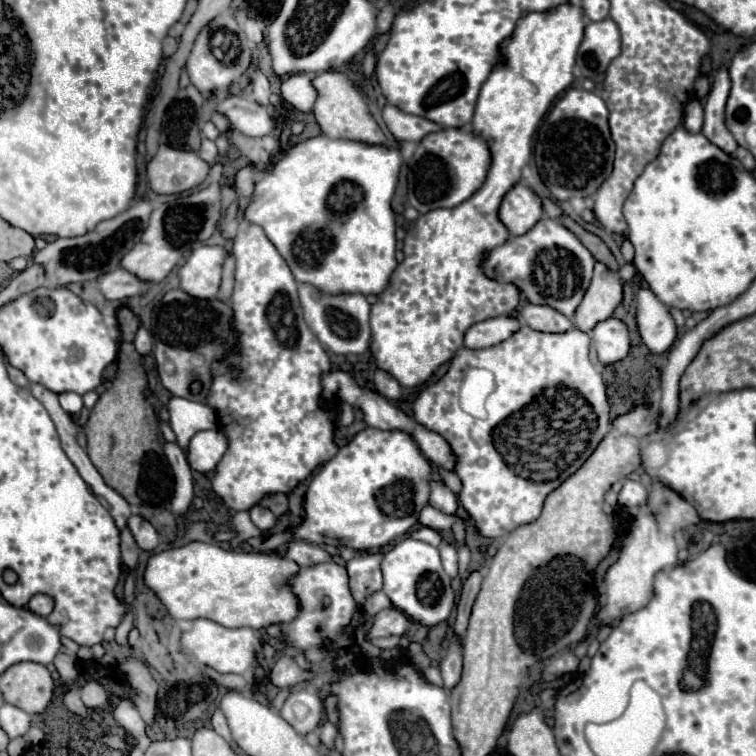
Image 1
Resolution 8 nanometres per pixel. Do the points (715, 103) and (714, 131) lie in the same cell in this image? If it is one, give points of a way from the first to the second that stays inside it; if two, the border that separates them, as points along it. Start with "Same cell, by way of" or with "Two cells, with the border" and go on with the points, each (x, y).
Same cell, by way of (719, 118)

